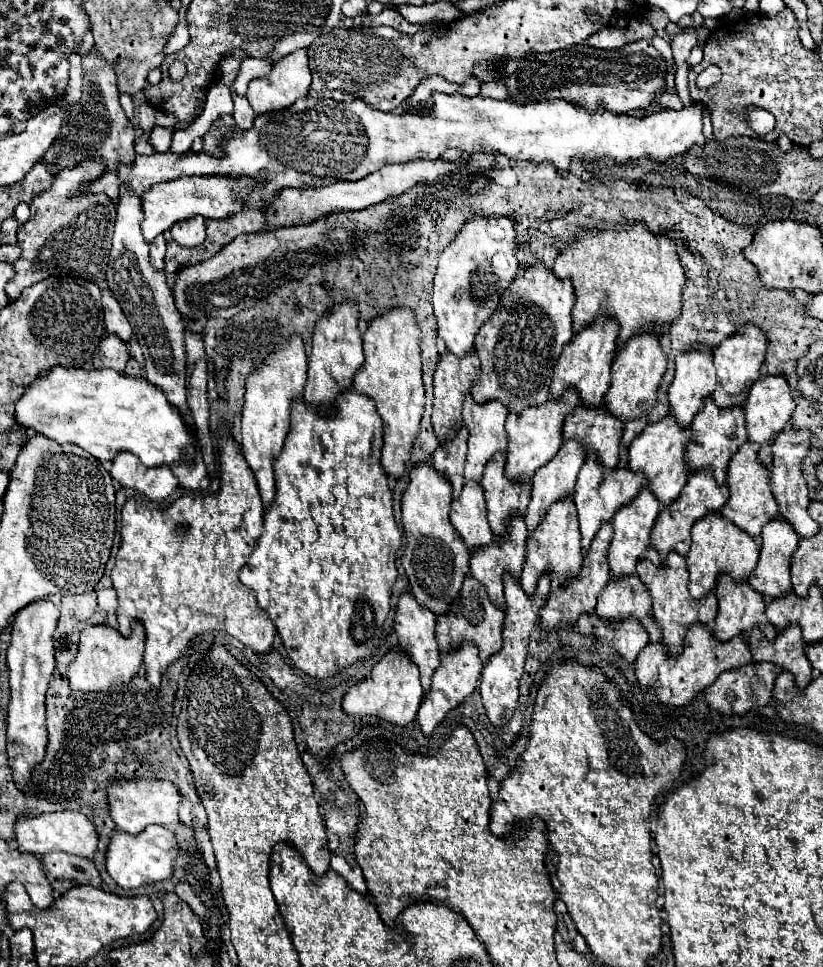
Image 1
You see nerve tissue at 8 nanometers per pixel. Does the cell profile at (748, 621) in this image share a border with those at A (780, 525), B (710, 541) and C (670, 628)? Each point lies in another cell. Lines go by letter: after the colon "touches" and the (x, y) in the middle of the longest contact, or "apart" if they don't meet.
A: touches (756, 591)
B: touches (730, 576)
C: touches (717, 606)

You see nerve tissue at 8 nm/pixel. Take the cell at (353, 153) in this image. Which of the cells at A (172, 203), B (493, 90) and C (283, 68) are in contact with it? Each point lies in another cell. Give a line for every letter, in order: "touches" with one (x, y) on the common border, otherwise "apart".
A: touches (208, 176)
B: touches (492, 97)
C: touches (282, 108)

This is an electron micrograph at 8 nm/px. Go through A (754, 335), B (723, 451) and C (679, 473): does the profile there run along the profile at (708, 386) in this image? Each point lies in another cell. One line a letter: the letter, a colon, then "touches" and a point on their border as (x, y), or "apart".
A: touches (715, 372)
B: touches (699, 410)
C: touches (678, 421)

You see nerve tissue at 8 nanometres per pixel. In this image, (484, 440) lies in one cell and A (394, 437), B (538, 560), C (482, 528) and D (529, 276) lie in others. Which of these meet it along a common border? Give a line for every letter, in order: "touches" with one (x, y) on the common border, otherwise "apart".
A: apart
B: apart
C: touches (472, 479)
D: touches (489, 400)

